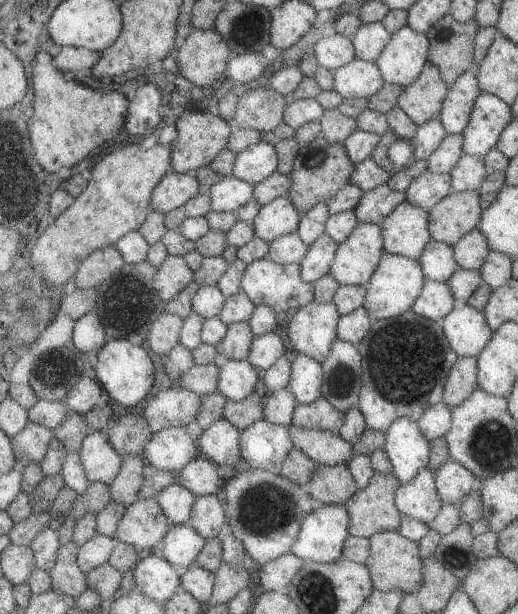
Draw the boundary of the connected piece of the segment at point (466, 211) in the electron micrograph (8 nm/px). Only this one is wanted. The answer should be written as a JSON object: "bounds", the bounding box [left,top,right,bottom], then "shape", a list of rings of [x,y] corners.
{"bounds":[428,191,482,246],"shape":[[[477,191],[451,192],[429,209],[428,233],[434,241],[453,246],[476,228],[482,210]]]}

